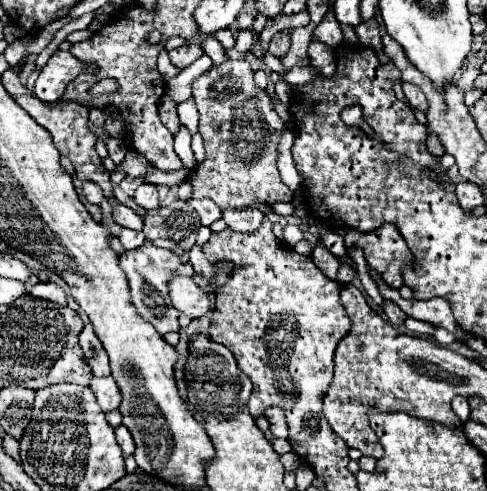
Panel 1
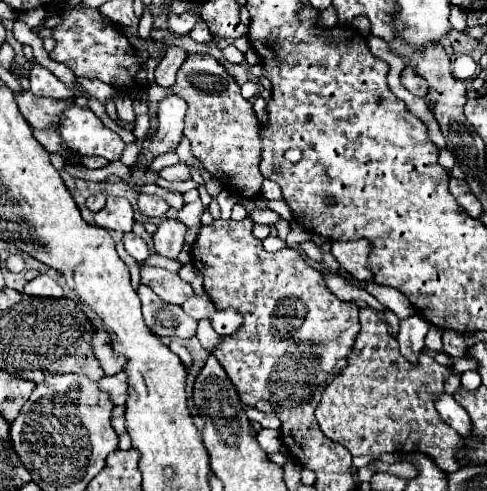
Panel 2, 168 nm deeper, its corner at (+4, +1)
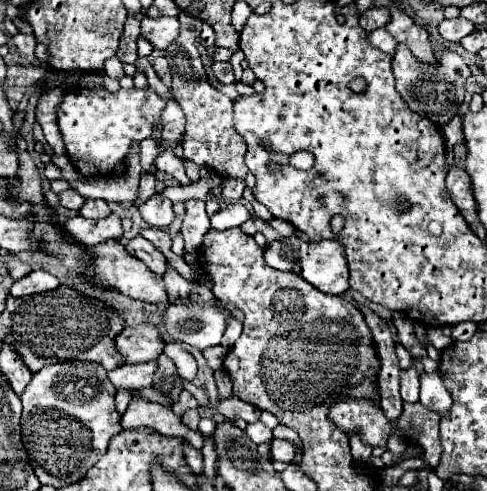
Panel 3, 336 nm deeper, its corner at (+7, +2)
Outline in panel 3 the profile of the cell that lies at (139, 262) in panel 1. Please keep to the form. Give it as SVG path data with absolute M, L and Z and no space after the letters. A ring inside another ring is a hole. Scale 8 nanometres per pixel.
M177 305L163 315L165 331L179 343L187 343L199 351L215 347L227 329L229 317L211 305Z

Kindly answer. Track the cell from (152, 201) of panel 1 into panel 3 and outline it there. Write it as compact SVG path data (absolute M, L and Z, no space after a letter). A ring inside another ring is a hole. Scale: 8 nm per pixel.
M153 195L153 199L149 199L149 203L143 203L139 207L139 213L145 219L145 223L149 223L151 227L157 227L157 229L171 225L171 221L175 219L173 203L165 195Z

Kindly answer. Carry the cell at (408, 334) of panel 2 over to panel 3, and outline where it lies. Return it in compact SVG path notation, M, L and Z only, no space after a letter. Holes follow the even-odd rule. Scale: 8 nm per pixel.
M415 363L411 365L411 369L401 371L401 399L405 403L417 403L419 401L419 377L417 377Z

